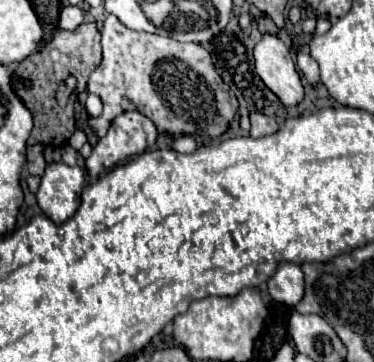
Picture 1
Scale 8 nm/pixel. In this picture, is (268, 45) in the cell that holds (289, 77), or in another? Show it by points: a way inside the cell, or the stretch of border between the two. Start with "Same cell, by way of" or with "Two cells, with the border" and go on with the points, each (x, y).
Same cell, by way of (279, 62)

